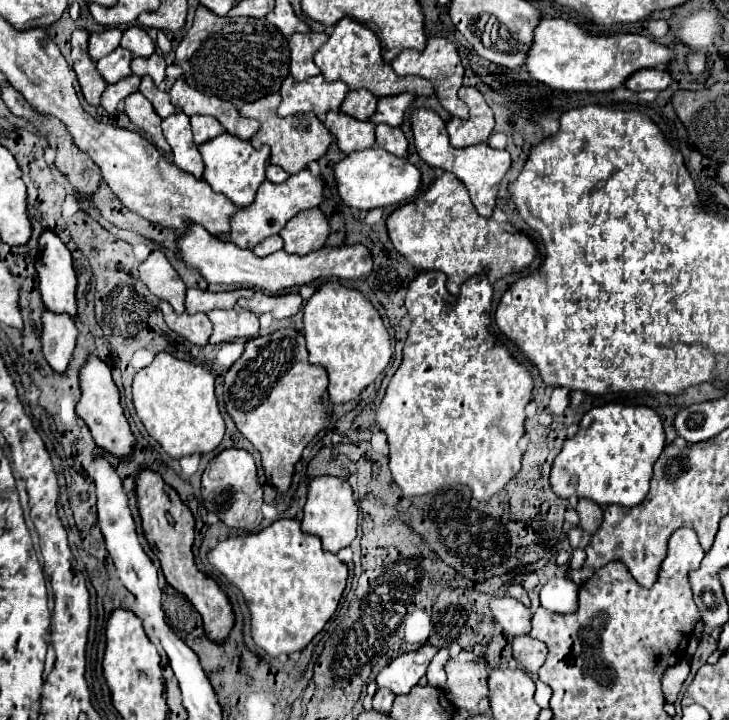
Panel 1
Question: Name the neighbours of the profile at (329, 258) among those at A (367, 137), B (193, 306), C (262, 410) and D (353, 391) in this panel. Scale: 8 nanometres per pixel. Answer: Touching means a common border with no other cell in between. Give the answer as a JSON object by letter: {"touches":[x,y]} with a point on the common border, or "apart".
{"A":"apart","B":{"touches":[251,286]},"C":"apart","D":{"touches":[332,280]}}

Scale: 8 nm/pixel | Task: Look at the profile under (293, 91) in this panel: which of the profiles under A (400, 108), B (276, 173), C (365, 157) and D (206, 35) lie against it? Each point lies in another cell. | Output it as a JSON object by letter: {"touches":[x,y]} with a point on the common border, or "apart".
{"A":"apart","B":"apart","C":"apart","D":{"touches":[282,82]}}

